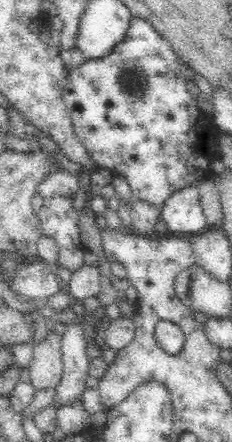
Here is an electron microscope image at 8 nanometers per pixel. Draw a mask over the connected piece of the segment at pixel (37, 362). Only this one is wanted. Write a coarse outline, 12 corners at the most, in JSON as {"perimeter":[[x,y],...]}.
{"perimeter":[[49,330],[27,364],[36,390],[55,389],[63,375],[59,340]]}

